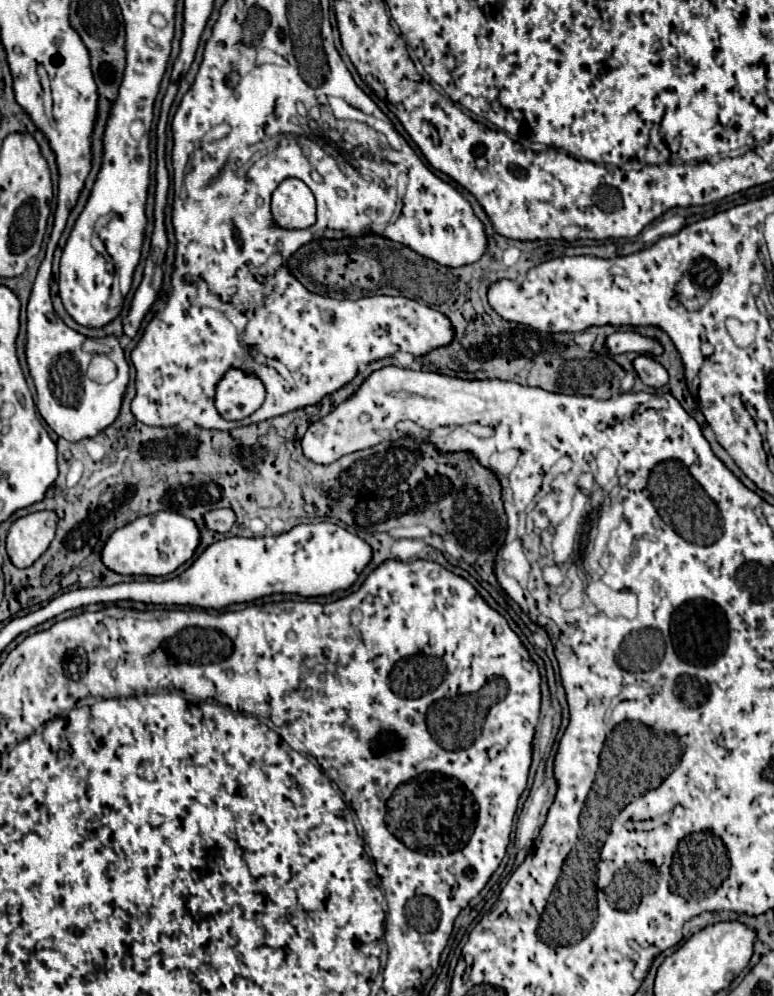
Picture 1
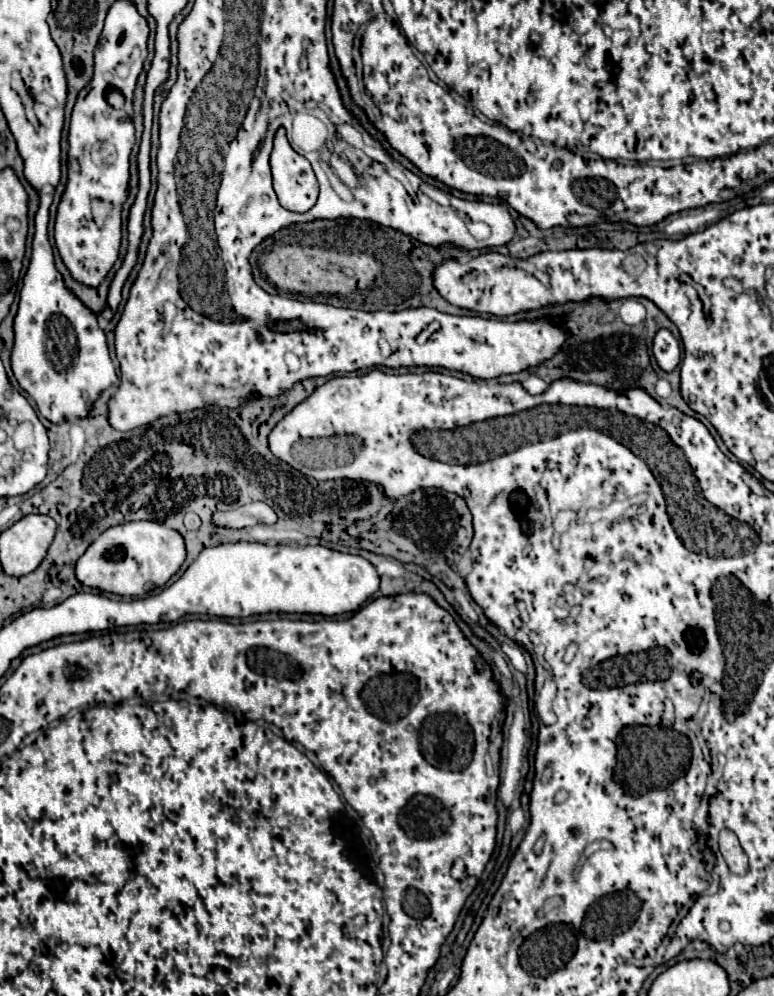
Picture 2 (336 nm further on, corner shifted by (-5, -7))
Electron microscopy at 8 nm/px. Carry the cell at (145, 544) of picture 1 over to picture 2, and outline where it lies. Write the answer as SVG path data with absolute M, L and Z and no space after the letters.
M132 521L110 527L104 535L98 535L96 543L76 561L76 579L82 585L126 595L142 597L148 593L148 585L164 585L184 563L186 549L178 531L172 531L156 521Z

